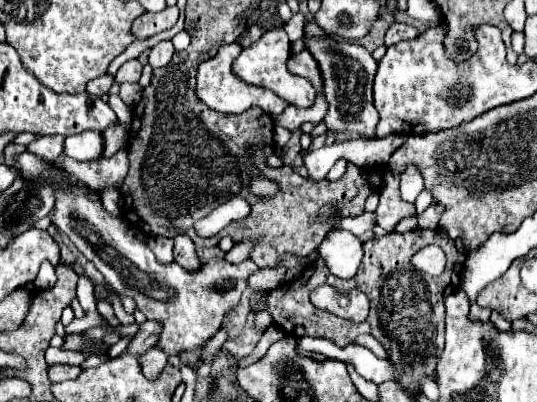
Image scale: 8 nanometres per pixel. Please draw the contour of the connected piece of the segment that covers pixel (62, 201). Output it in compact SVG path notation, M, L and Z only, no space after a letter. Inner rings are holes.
M79 182L79 190L55 190L55 206L51 212L51 224L65 234L77 250L95 264L105 276L107 284L119 296L131 296L137 308L149 320L161 320L163 332L157 346L171 354L193 350L211 336L225 322L225 314L239 302L245 290L247 278L259 270L251 260L241 264L229 264L223 258L213 258L197 272L187 272L179 264L161 264L145 242L139 242L133 234L133 226L121 218L109 214L101 202L89 200L91 188Z

